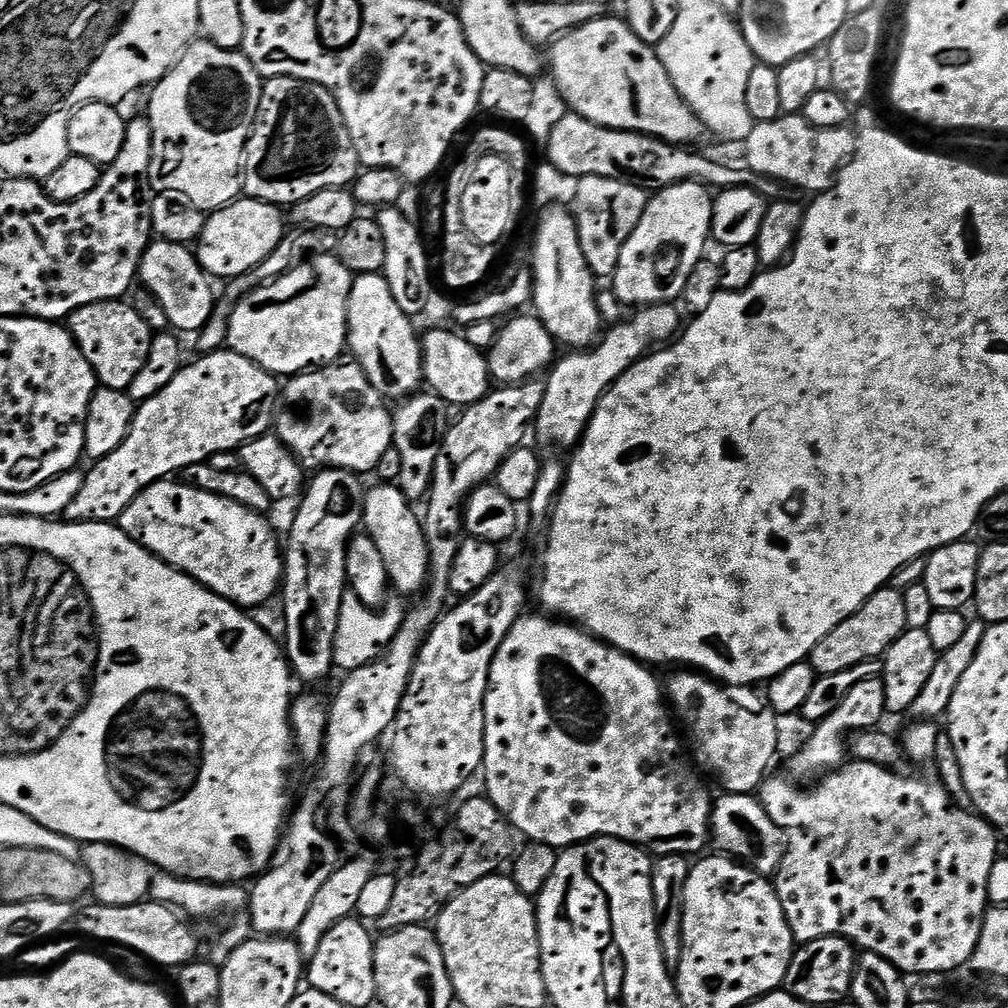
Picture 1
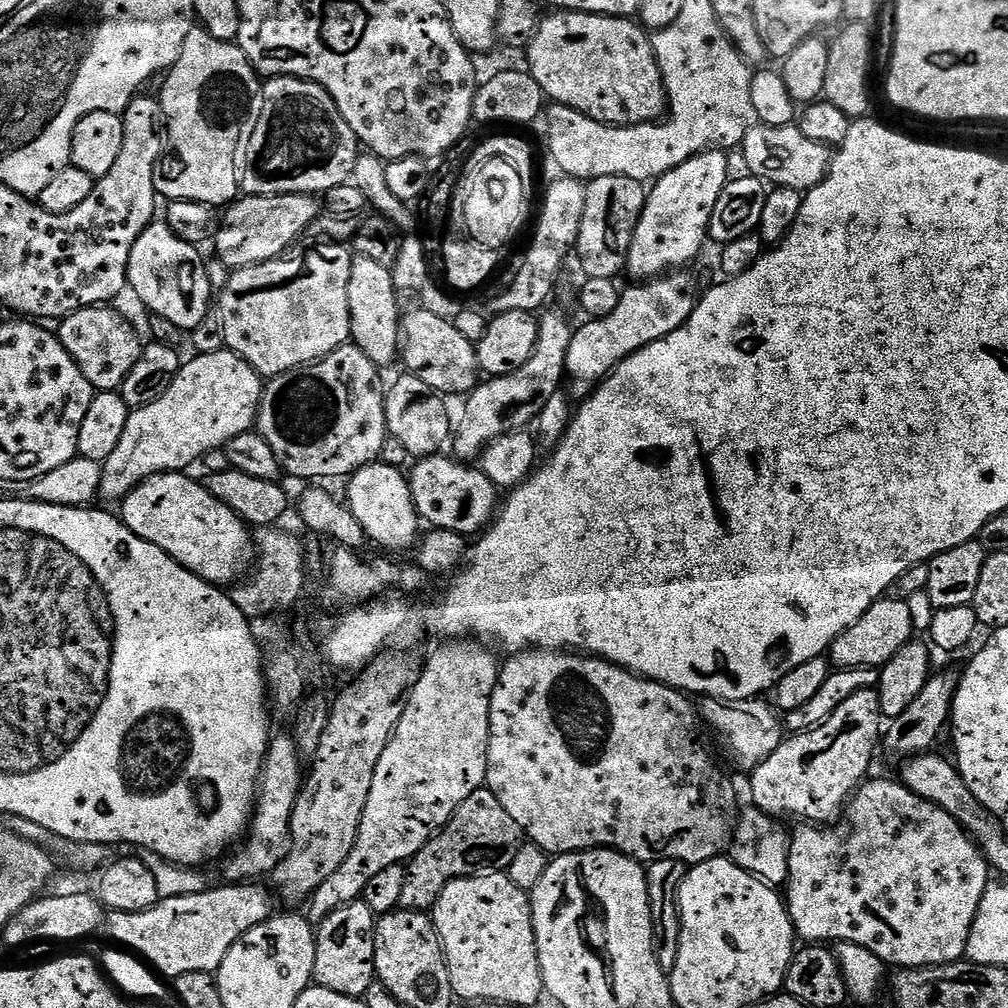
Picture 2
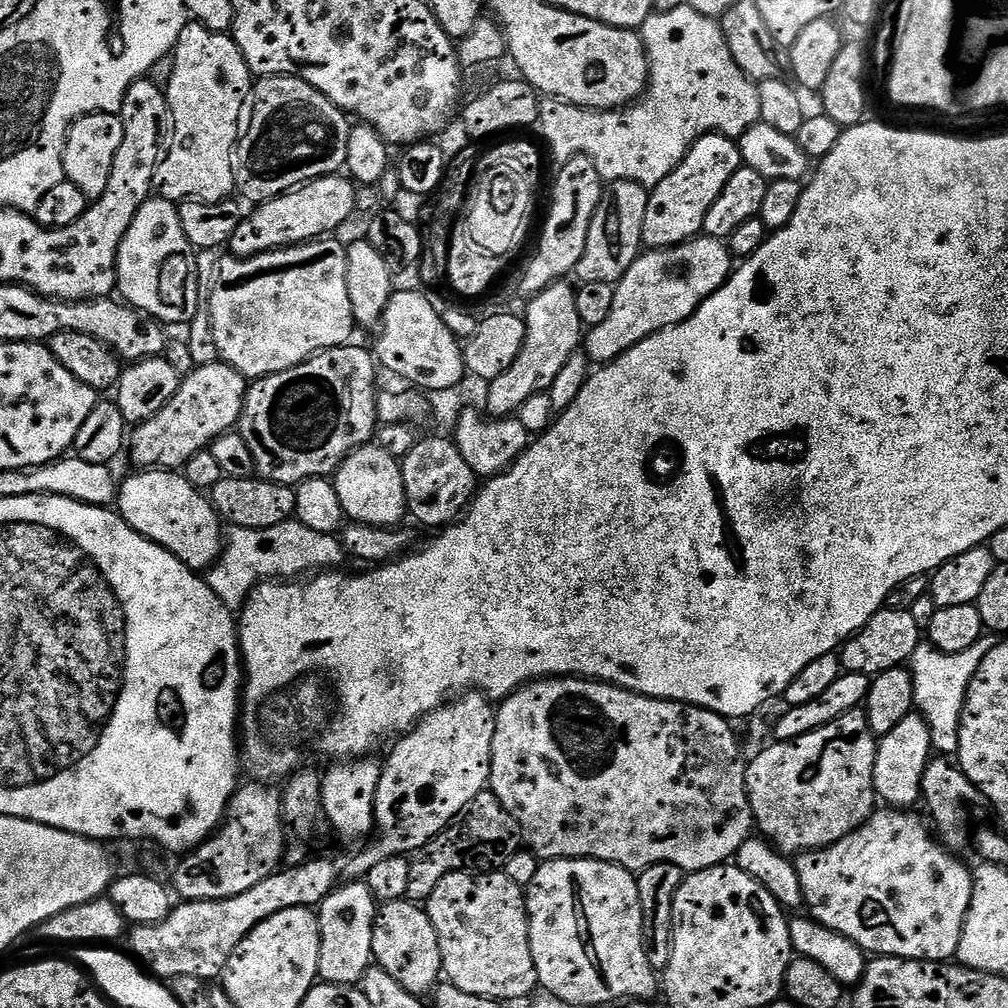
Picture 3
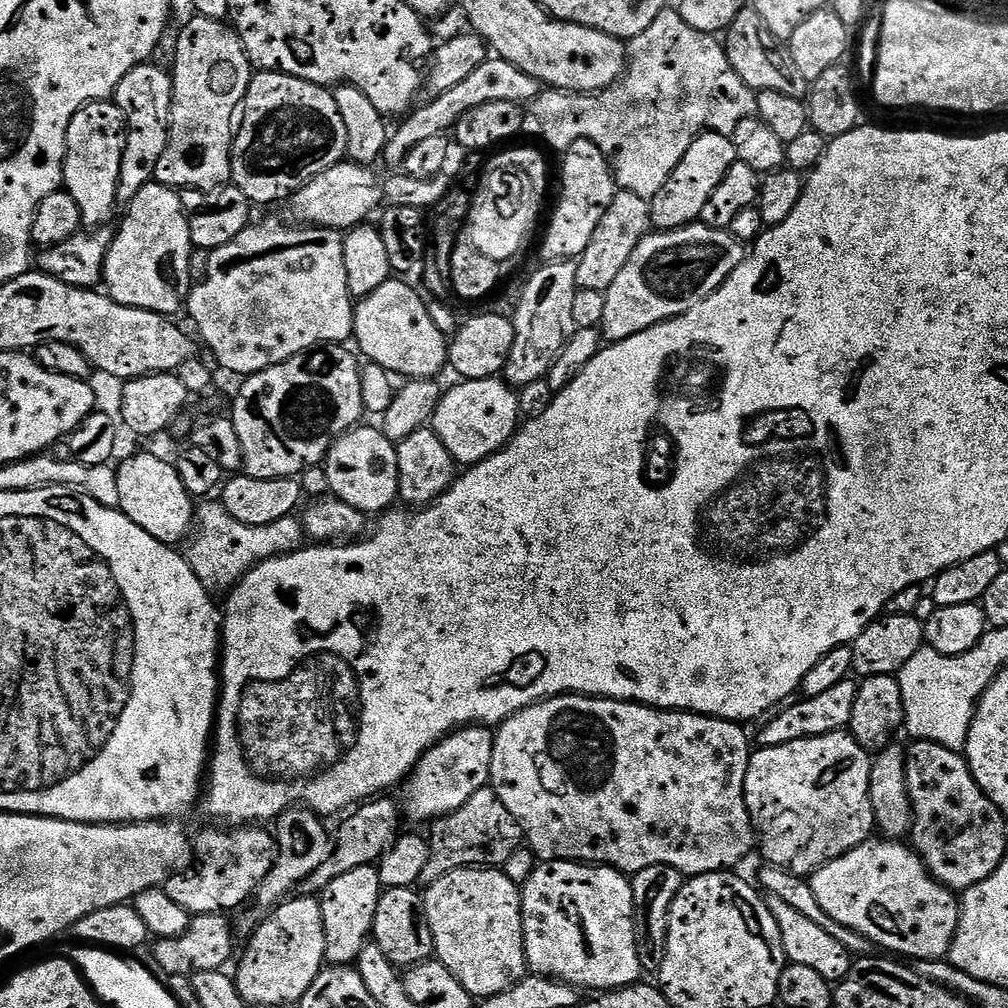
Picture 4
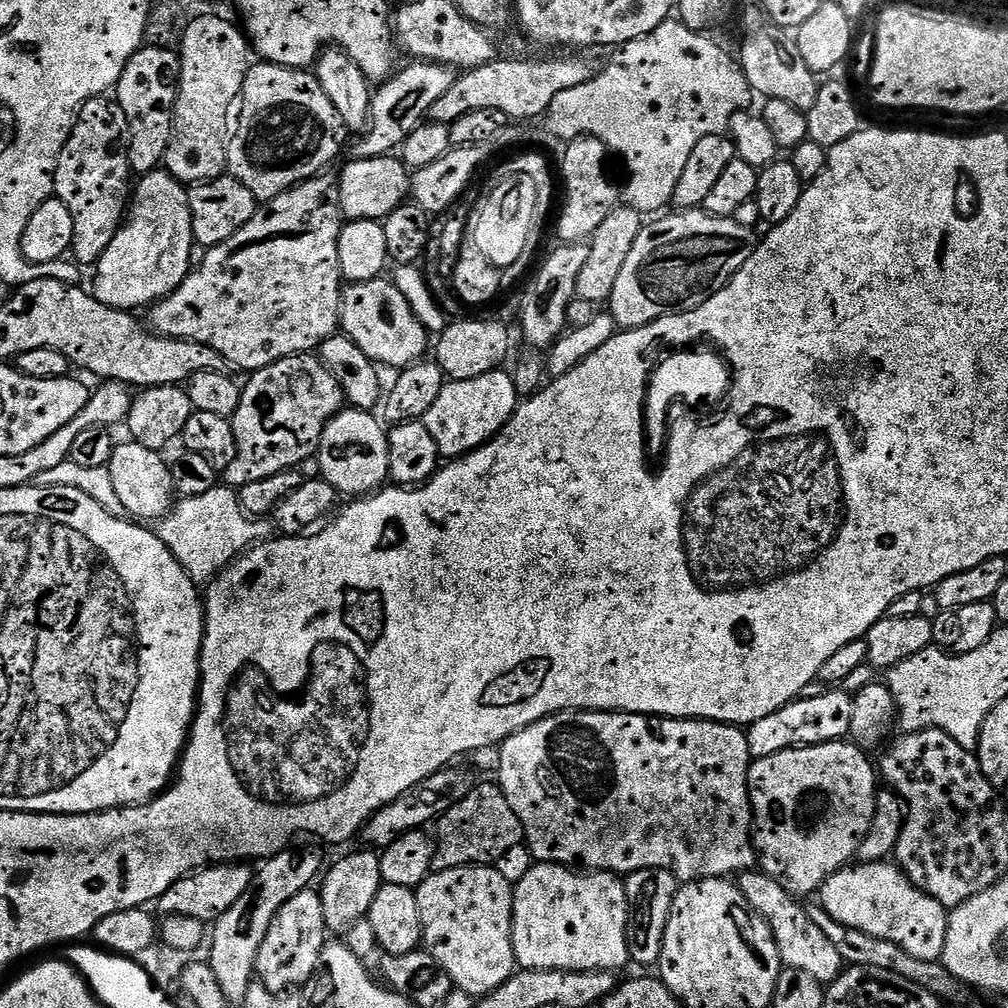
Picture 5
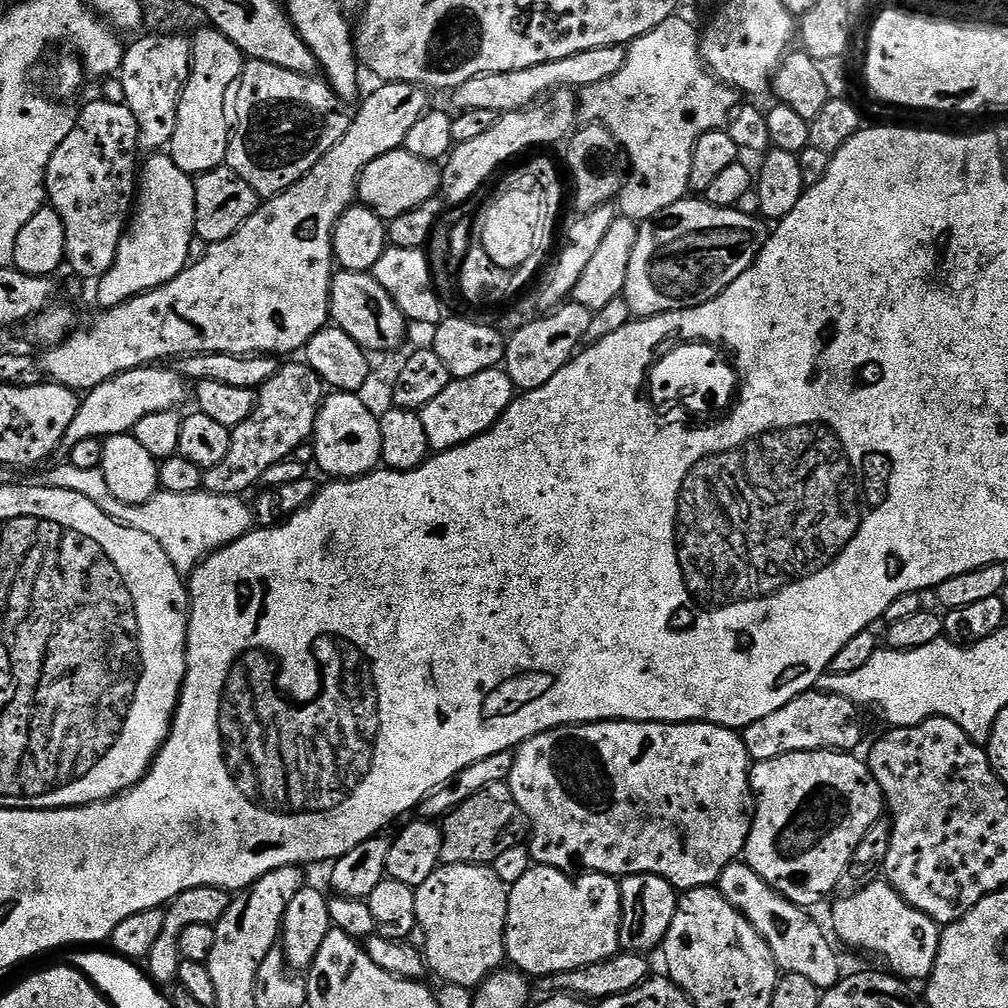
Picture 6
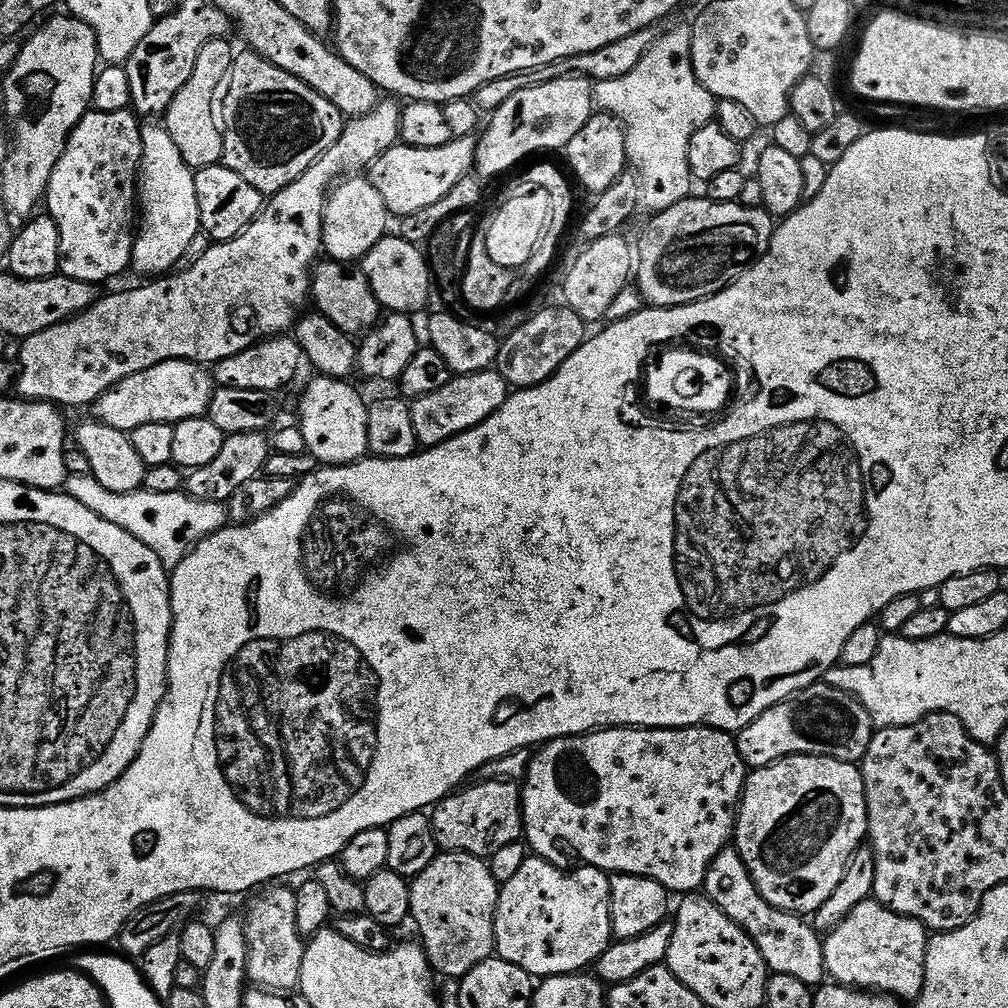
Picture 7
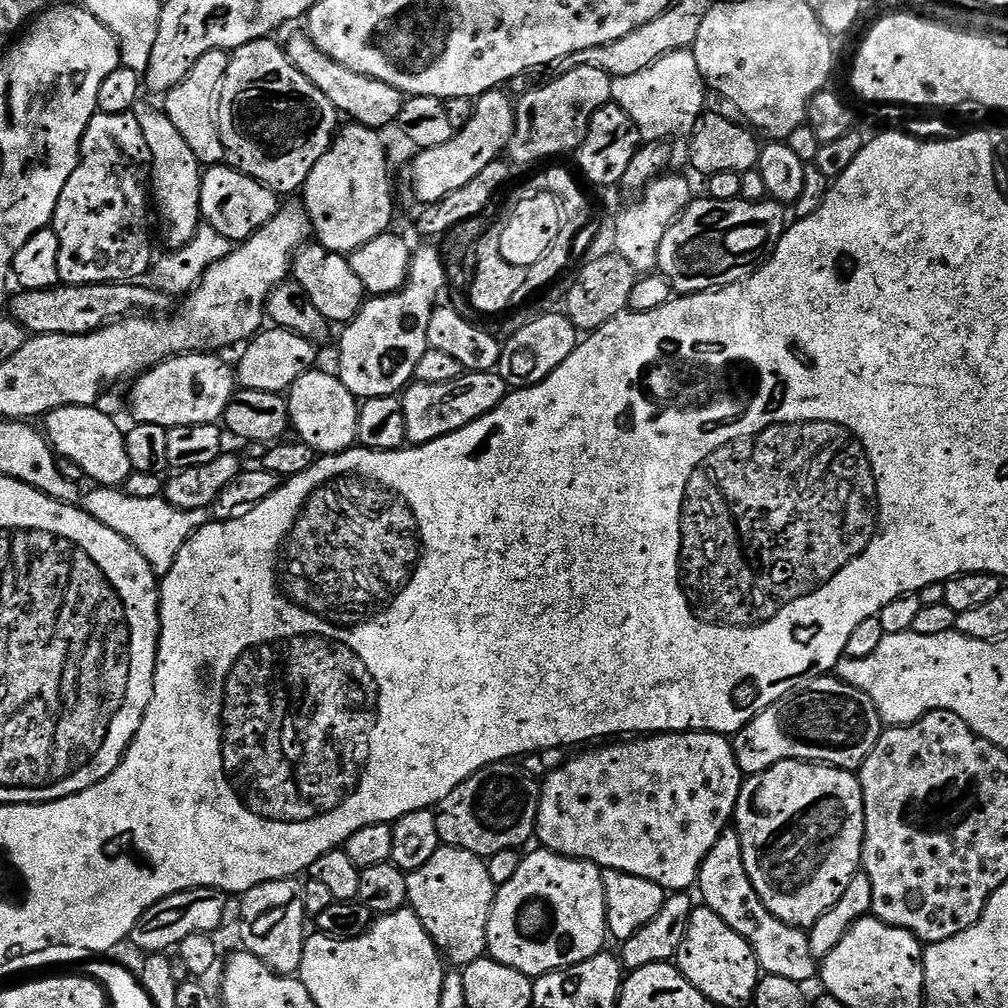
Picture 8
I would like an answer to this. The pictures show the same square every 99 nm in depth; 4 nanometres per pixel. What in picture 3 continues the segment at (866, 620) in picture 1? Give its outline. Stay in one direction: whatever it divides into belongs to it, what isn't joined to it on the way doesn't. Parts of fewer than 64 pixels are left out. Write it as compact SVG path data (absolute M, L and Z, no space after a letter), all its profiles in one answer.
M907 608L880 609L851 638L844 641L839 649L840 667L844 672L853 672L873 678L884 671L907 665L912 659L914 650L922 643L922 629L914 622L914 614Z

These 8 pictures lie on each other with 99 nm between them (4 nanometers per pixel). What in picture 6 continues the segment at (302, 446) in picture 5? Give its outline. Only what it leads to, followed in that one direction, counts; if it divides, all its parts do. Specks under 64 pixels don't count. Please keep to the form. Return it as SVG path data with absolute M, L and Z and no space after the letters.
M281 363L274 378L259 388L252 416L232 429L230 454L226 454L218 466L205 471L203 491L219 496L240 496L247 488L255 489L263 472L289 459L296 447L313 439L320 405L326 395L326 385L307 363L299 363Z

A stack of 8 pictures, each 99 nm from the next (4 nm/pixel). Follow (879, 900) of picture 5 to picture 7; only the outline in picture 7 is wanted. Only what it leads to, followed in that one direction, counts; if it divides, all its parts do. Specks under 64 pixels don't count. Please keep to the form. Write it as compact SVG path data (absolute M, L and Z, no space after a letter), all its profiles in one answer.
M869 898L845 918L824 940L824 969L835 983L849 988L887 993L904 1002L915 1001L924 988L929 929L922 922L899 916L875 898Z

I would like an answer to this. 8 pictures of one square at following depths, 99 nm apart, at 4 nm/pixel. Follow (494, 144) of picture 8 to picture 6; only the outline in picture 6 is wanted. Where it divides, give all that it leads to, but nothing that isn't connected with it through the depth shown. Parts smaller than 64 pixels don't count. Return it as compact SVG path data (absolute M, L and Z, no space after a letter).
M404 147L395 148L390 154L382 154L382 158L374 158L374 162L362 170L359 203L385 222L393 220L398 214L406 214L406 210L414 210L414 206L433 199L440 192L440 174L441 169L433 161L414 158Z

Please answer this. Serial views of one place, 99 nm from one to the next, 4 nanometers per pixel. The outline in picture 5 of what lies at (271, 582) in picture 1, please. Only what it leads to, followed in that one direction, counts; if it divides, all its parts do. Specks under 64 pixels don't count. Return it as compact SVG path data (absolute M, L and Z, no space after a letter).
M135 442L127 443L117 443L112 455L112 461L107 466L110 478L114 482L114 490L122 502L125 513L129 517L135 518L140 522L158 522L167 512L171 512L174 507L174 485L172 483L172 470L169 461L167 459L164 461L160 457L163 455L155 448L147 448Z

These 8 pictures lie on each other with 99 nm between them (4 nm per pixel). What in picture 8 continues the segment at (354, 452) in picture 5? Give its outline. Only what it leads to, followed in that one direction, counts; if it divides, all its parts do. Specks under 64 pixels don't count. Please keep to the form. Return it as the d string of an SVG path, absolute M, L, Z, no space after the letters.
M313 370L302 374L286 393L291 427L296 428L299 439L318 454L345 452L357 443L358 414L360 404L355 396L346 390L339 375Z

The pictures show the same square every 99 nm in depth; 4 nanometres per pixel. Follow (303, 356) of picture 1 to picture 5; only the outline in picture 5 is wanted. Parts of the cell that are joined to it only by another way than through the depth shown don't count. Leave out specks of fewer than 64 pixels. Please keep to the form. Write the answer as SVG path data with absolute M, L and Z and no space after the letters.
M321 174L313 179L303 180L301 184L295 184L290 190L278 194L278 198L263 201L250 218L250 222L246 222L246 226L242 226L242 230L238 230L233 236L226 238L226 242L207 249L203 253L204 261L201 262L200 268L199 264L193 267L189 271L188 277L169 296L151 305L151 327L162 336L174 336L179 340L193 340L199 344L210 346L214 350L218 350L218 354L222 354L229 365L237 364L238 367L245 368L245 373L248 374L257 372L259 368L270 366L287 356L297 356L299 352L312 352L319 349L324 341L337 335L340 328L342 277L340 275L340 263L338 262L338 240L342 227L342 213L340 205L336 201L337 188L337 181L333 177L331 180L328 174Z

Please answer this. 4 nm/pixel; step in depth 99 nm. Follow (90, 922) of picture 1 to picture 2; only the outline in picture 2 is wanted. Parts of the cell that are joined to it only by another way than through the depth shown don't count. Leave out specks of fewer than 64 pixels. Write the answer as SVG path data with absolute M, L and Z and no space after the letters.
M260 882L225 883L224 888L209 886L204 892L186 894L178 898L161 898L154 906L137 912L113 912L106 916L106 932L113 945L143 958L161 977L175 978L195 972L215 973L222 966L222 958L230 954L230 946L238 942L254 926L266 922L273 915L272 896Z

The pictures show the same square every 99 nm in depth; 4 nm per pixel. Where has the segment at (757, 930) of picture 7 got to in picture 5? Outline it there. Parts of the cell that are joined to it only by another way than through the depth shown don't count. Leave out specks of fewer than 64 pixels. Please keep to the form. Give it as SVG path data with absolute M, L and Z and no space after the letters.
M760 870L739 873L738 883L746 902L770 926L783 967L803 970L813 978L818 978L818 982L825 986L839 978L846 968L844 959L838 954L834 942L830 942L830 938L826 938L826 934L822 934L818 926L814 926L814 922L808 917L807 907L799 899L794 898L775 878Z

